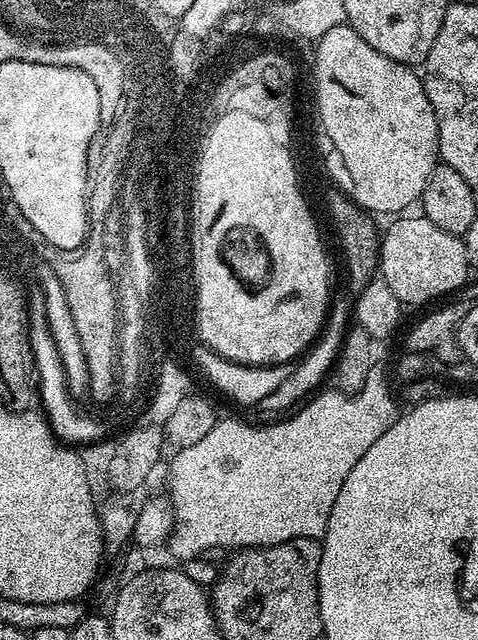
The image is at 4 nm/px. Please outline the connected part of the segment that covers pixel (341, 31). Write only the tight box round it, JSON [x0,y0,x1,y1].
[314,22,440,214]

